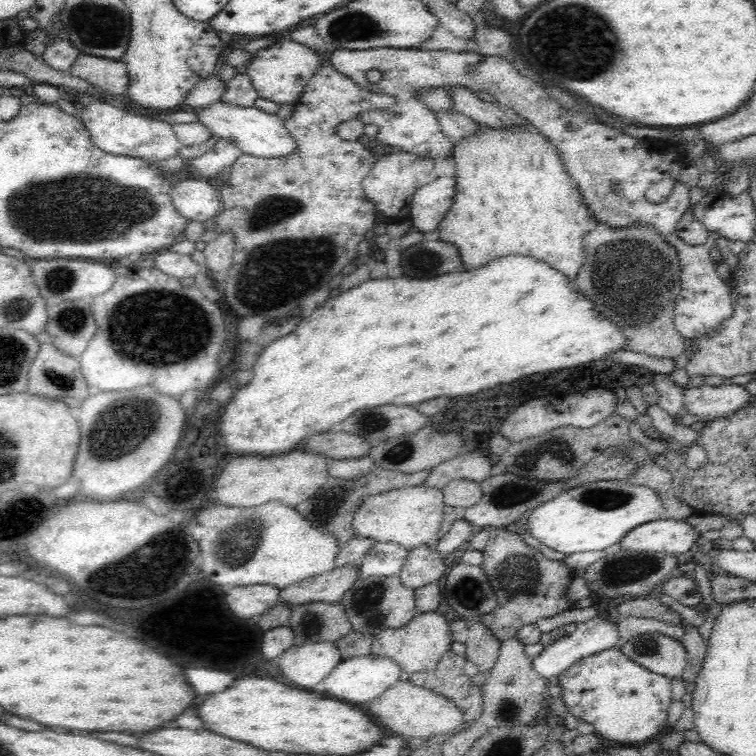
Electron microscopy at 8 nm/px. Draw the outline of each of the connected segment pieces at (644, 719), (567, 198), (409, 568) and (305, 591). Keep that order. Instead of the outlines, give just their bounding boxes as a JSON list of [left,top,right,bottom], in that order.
[[559,647,673,747],[439,120,585,282],[399,544,450,588],[279,565,359,608]]

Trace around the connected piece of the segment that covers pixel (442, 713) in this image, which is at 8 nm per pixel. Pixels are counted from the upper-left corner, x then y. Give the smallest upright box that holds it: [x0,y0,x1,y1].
[360,679,463,738]

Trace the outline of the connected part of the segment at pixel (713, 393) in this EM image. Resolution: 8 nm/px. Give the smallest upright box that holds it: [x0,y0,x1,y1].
[683,381,750,416]

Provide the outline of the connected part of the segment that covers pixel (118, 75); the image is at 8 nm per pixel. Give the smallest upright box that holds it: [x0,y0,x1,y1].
[70,54,128,97]

